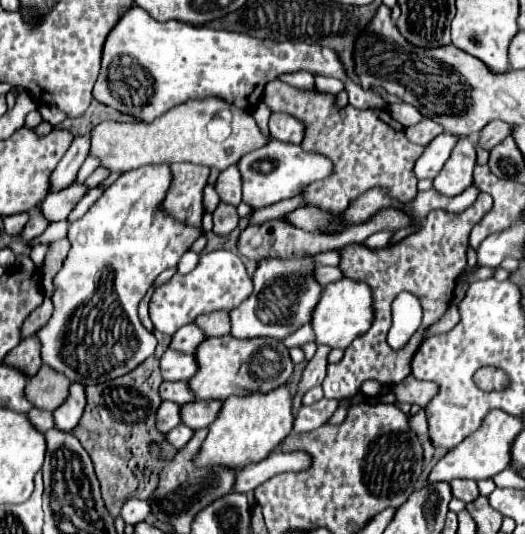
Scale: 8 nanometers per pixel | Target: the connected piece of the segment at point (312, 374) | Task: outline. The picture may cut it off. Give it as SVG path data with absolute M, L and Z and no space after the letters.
M318 345L318 351L316 351L314 359L308 361L308 367L306 367L306 371L302 375L302 381L298 383L298 393L294 397L294 411L298 411L298 407L302 405L300 403L302 395L308 389L312 389L312 387L316 387L316 385L320 385L324 381L324 377L326 377L326 365L328 365L328 353L330 353L330 347Z

